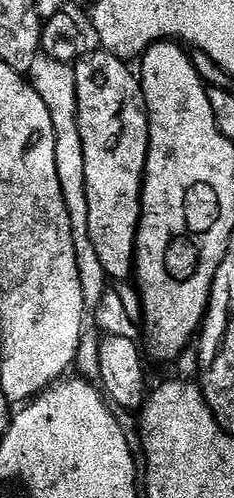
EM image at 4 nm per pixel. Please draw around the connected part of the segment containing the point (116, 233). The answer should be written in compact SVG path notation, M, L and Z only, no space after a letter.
M95 48L83 55L75 63L76 83L78 84L78 132L82 136L82 156L86 156L86 204L90 204L90 241L102 263L102 268L108 273L109 279L128 282L134 274L134 259L136 256L136 229L140 226L140 195L144 189L144 169L148 159L148 105L144 99L144 89L135 69L132 70L125 59L108 53L103 48Z

